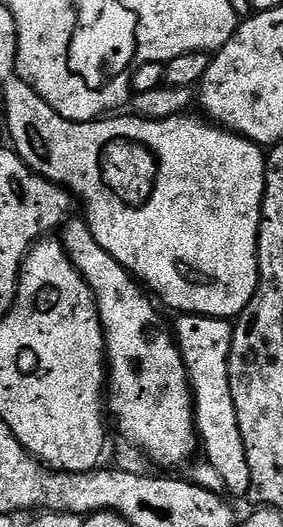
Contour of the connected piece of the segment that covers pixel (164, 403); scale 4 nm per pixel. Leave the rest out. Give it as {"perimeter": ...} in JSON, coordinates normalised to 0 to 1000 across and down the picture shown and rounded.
{"perimeter":[[[247,412],[230,427],[212,431],[212,444],[212,465],[244,480],[265,509],[322,546],[343,590],[357,594],[357,607],[371,620],[382,791],[396,799],[399,793],[413,799],[413,816],[431,824],[424,829],[498,854],[530,879],[625,884],[636,877],[661,875],[678,865],[682,852],[700,852],[703,833],[686,814],[686,765],[668,710],[618,647],[615,628],[597,619],[583,620],[583,611],[555,590],[558,575],[516,556],[502,537],[488,535],[456,514],[435,510],[346,463],[329,442],[314,438],[314,425],[297,412]]]}

